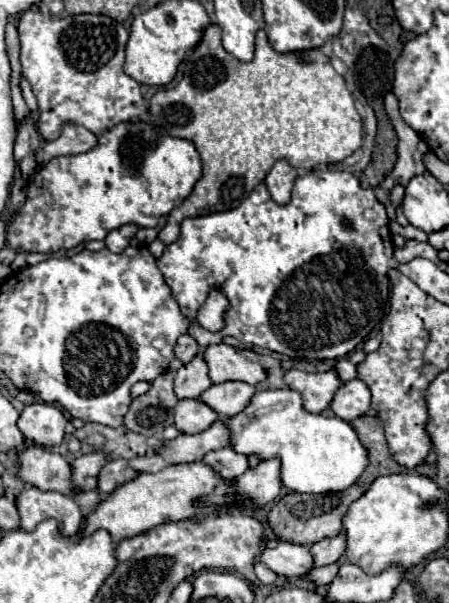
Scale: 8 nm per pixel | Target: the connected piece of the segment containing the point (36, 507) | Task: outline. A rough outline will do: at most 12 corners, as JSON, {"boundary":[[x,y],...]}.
{"boundary":[[26,488],[16,498],[20,528],[54,518],[76,536],[82,514],[72,496]]}

